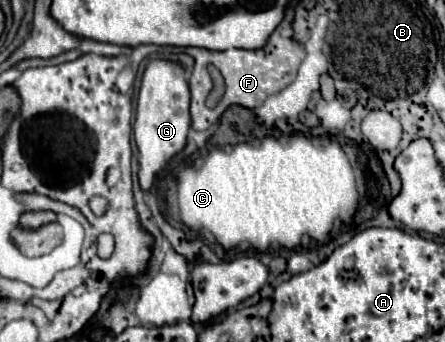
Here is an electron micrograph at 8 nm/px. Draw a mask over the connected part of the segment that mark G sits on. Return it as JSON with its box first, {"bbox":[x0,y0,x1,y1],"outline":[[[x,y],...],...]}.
{"bbox":[133,61,191,191],"outline":[[[149,61],[137,101],[137,117],[133,125],[133,137],[139,149],[139,185],[143,191],[153,187],[159,171],[187,145],[187,133],[191,127],[189,117],[189,85],[185,81],[185,69],[171,61]]]}

